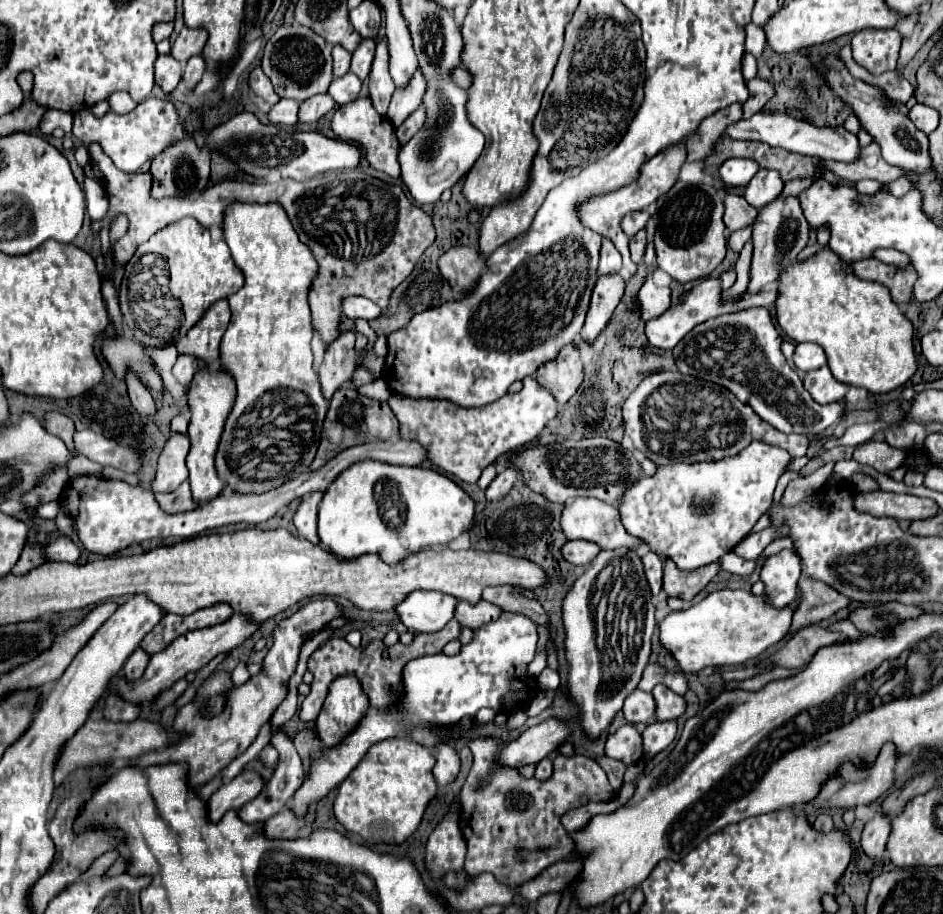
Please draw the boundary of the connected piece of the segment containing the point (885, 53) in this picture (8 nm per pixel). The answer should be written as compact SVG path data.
M863 29L851 41L855 63L873 75L897 69L899 45L901 35L897 29Z

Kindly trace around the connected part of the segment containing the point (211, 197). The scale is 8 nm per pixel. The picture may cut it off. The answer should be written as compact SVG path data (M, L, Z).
M89 145L89 155L91 155L91 161L93 163L97 163L99 165L99 169L101 169L101 173L105 175L105 193L107 193L107 199L109 199L109 217L103 221L103 223L93 223L93 231L97 233L101 227L109 227L109 221L111 221L111 217L113 215L117 215L117 213L125 213L127 217L129 217L129 221L131 221L131 225L129 225L129 231L125 233L125 237L123 237L123 241L119 241L117 245L115 245L115 261L117 263L127 263L129 261L129 257L135 253L135 249L141 245L141 243L145 243L151 235L155 235L157 231L161 231L163 227L167 227L167 225L171 225L171 223L177 223L177 221L181 221L181 219L185 219L185 217L193 217L193 219L197 219L203 227L211 227L211 225L223 225L223 219L225 219L225 209L227 209L227 205L231 205L231 203L235 203L235 201L245 201L245 203L279 203L285 211L287 211L287 215L289 215L289 219L291 219L291 223L293 223L293 227L295 227L295 231L297 231L297 235L299 235L299 239L311 249L311 253L313 253L313 257L317 259L317 265L319 265L319 271L317 271L317 277L315 277L315 281L311 283L311 287L309 287L309 305L311 305L311 313L313 313L313 327L321 333L321 337L323 337L323 341L325 343L329 343L329 341L333 341L333 337L337 337L337 321L339 321L339 317L341 317L341 299L343 297L347 297L347 295L363 295L363 297L369 297L369 299L373 299L373 303L377 303L381 309L387 305L387 301L389 301L389 295L391 295L391 291L413 271L413 265L417 263L417 259L421 257L421 253L435 241L435 229L433 229L433 223L431 223L431 219L429 219L429 215L427 213L423 213L417 205L413 205L409 199L407 199L407 195L405 195L405 191L399 187L399 185L389 185L389 183L383 183L381 179L367 179L367 177L353 177L353 179L341 179L341 185L337 185L337 173L331 173L331 175L319 175L319 177L315 177L315 179L311 179L311 181L305 181L305 183L295 183L295 181L285 181L285 179L281 179L281 181L277 181L277 183L247 183L247 181L221 181L221 183L215 183L213 187L209 187L209 189L205 189L197 199L189 199L189 197L183 197L183 199L175 199L175 197L165 197L165 199L161 199L161 201L155 201L153 197L149 197L149 189L151 189L151 177L149 177L149 173L123 173L123 171L119 171L115 165L113 165L113 161L105 155L105 153L101 153L101 149L99 149L99 145Z

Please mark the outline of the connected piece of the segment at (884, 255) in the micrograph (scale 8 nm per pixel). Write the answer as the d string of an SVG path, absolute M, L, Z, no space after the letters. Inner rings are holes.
M877 249L873 253L873 257L877 257L883 263L889 263L889 265L893 265L897 269L907 269L911 265L911 259L905 257L905 253L899 253L895 249Z

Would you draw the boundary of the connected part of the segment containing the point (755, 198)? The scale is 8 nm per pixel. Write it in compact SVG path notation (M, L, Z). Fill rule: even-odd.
M761 169L749 181L743 197L749 201L749 205L753 205L755 209L761 209L767 203L771 203L775 197L779 197L781 189L783 189L783 183L781 183L779 173L769 171L769 169Z

